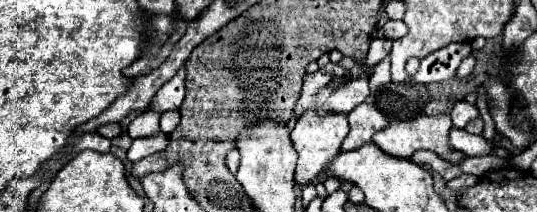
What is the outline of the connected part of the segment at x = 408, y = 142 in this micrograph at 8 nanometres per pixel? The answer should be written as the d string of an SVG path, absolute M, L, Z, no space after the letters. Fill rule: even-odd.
M417 115L415 119L407 119L407 121L393 121L389 129L377 131L377 135L373 135L373 143L379 149L383 149L385 153L389 153L393 157L399 157L399 159L411 159L411 155L415 151L429 149L429 151L435 151L437 155L441 155L443 159L447 159L451 163L457 163L465 155L461 155L459 151L449 151L449 145L447 145L449 129L451 129L451 117L449 115L435 115L435 117Z

